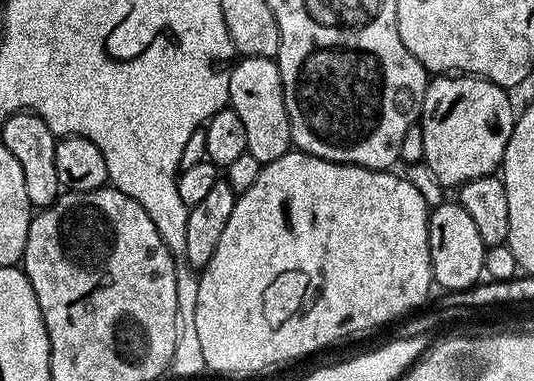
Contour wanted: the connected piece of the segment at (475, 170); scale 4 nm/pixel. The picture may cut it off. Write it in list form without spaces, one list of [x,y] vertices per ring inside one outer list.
[[[437,75],[425,86],[419,124],[423,131],[423,165],[441,185],[460,187],[476,177],[488,177],[498,172],[515,120],[513,101],[506,90],[484,77],[472,75]]]

